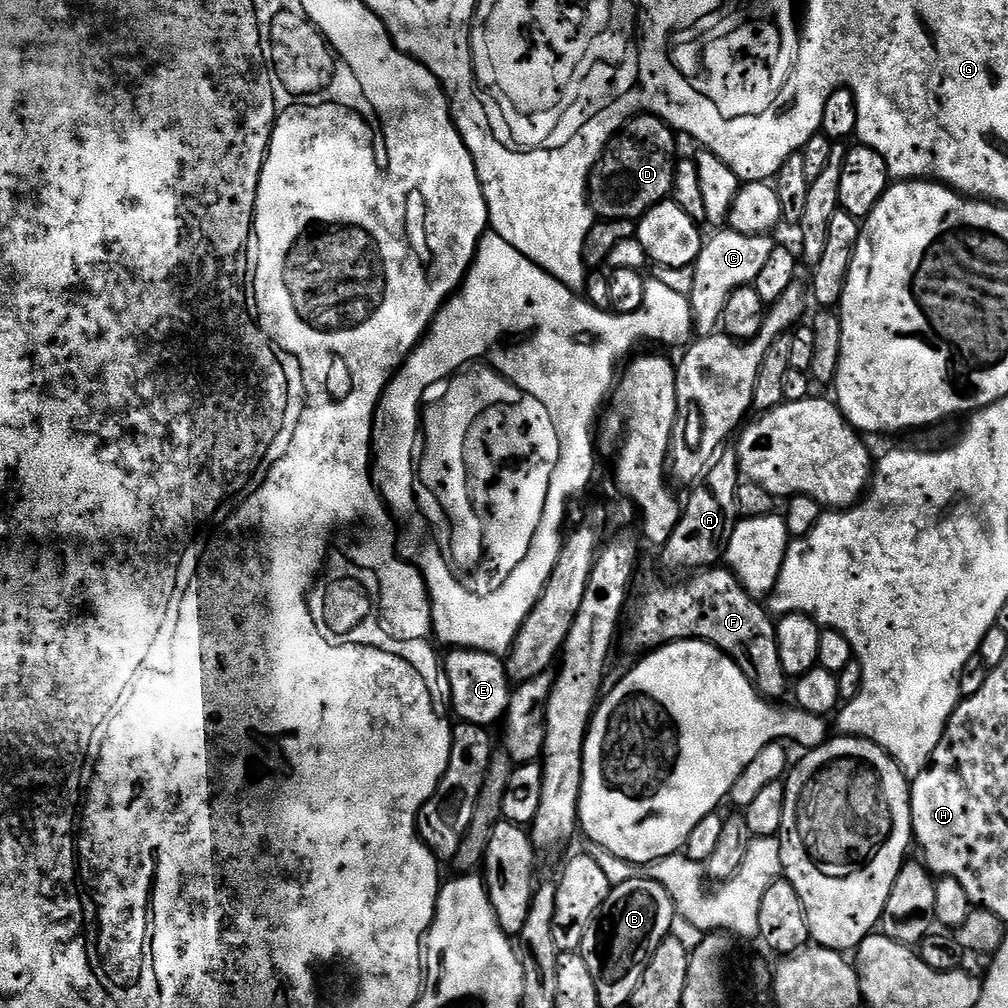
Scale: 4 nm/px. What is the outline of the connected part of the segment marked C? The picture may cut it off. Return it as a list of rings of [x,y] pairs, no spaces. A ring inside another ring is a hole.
[[[731,230],[723,231],[716,232],[713,236],[709,235],[705,239],[704,249],[690,272],[692,313],[696,318],[696,332],[700,336],[713,335],[721,327],[731,295],[740,288],[755,285],[758,274],[762,274],[762,268],[769,261],[774,247],[771,235],[751,236]]]

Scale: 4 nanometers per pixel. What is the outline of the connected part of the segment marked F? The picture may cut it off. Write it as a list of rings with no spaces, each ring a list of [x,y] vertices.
[[[727,566],[705,568],[689,580],[689,584],[645,586],[636,617],[628,628],[629,650],[644,654],[676,640],[704,640],[721,648],[756,685],[761,696],[776,702],[779,696],[789,695],[790,680],[782,670],[782,658],[778,658],[776,625],[769,609],[744,588]]]

